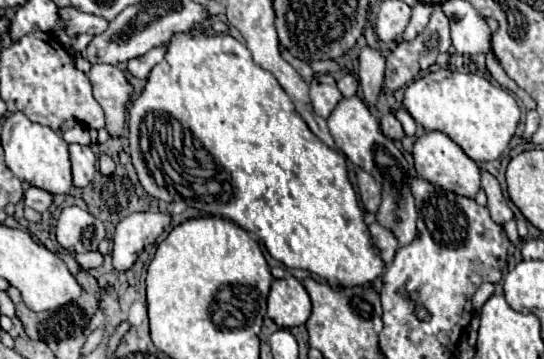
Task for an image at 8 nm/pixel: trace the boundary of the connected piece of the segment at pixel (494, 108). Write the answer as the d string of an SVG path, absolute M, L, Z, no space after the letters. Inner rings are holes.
M452 70L430 72L410 82L402 104L424 130L444 132L474 162L496 160L510 144L520 120L520 108L514 96L510 96L506 90L492 86L486 78L476 74Z

